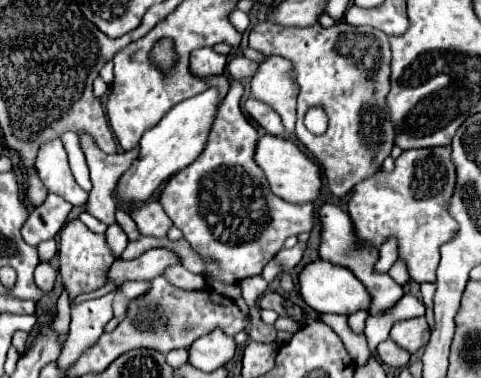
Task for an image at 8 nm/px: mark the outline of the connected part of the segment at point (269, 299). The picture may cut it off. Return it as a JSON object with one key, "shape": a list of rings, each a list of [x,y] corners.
{"shape":[[[264,292],[262,298],[258,300],[258,306],[278,312],[278,316],[288,316],[290,318],[290,314],[286,312],[286,306],[284,306],[284,298],[278,292]]]}

